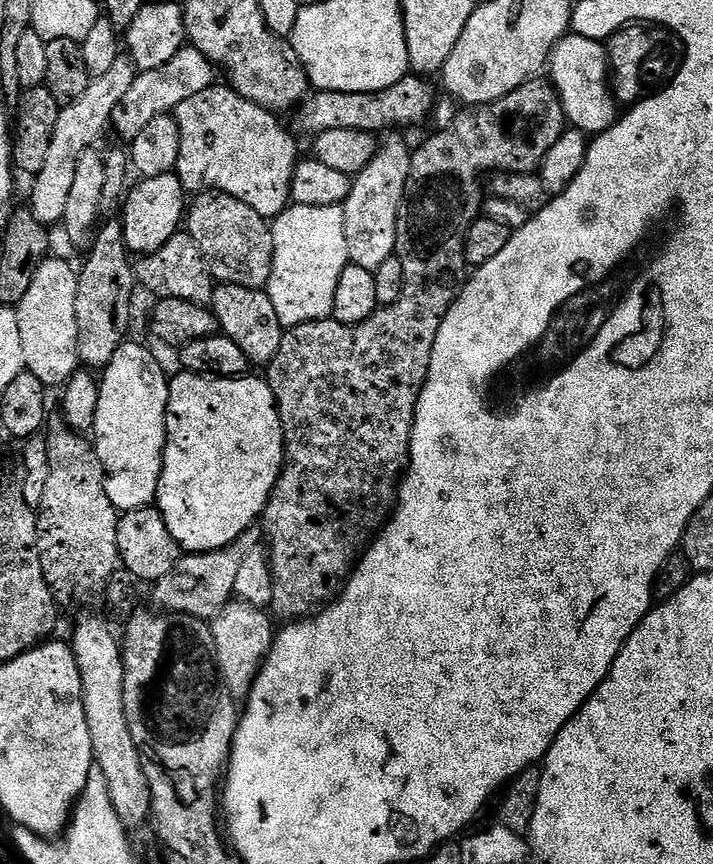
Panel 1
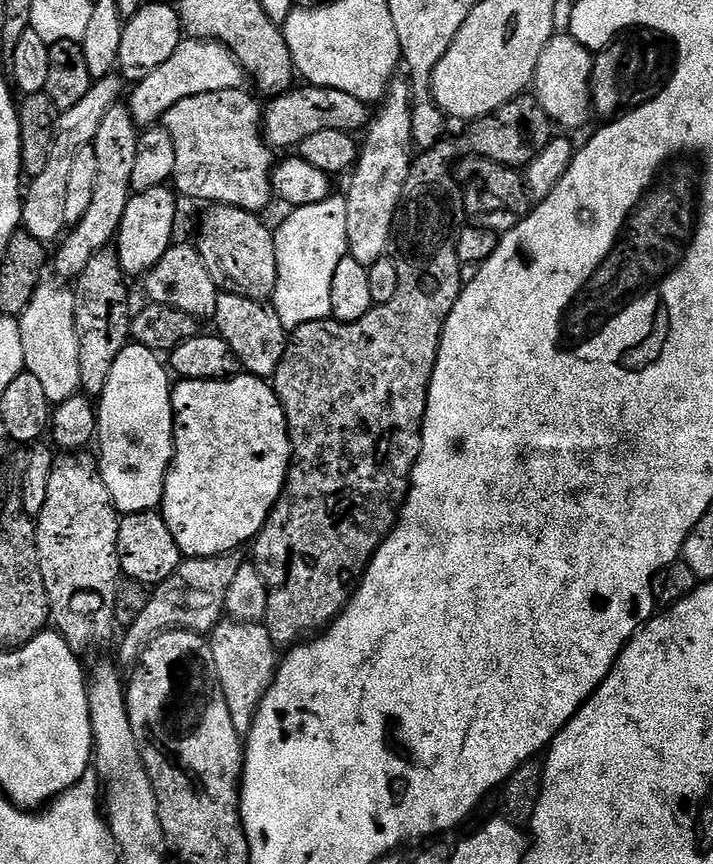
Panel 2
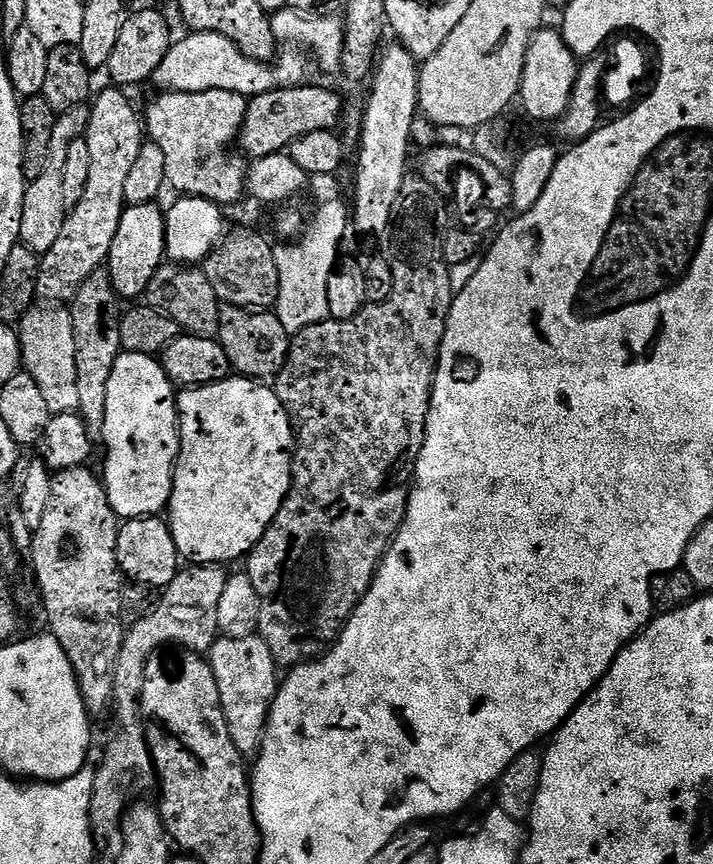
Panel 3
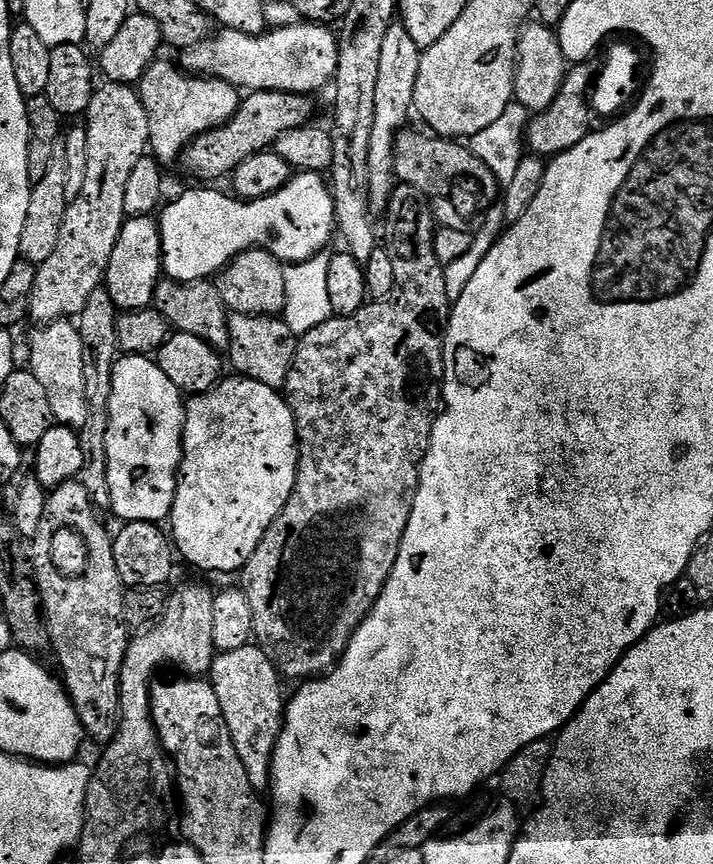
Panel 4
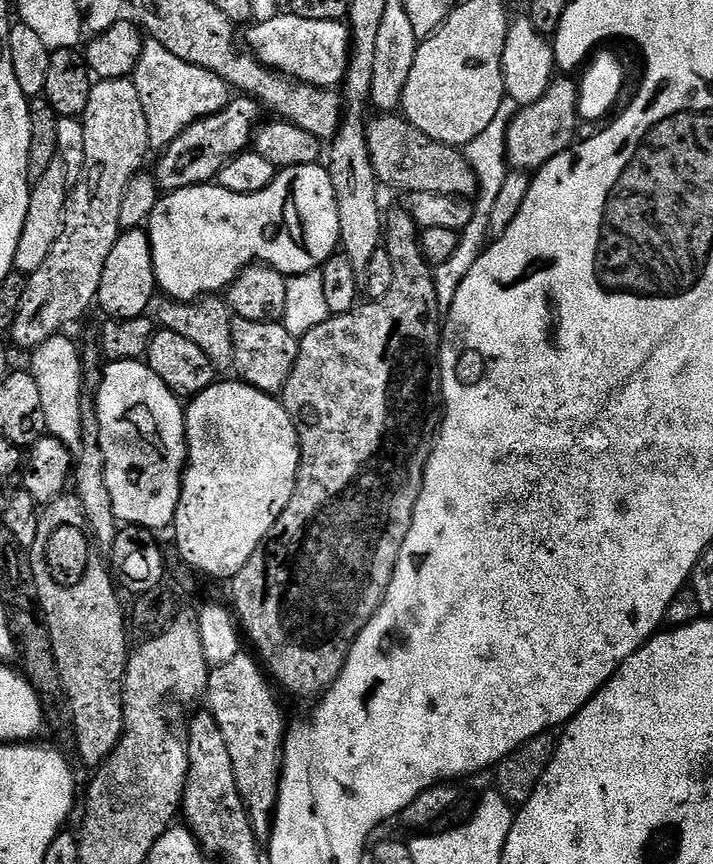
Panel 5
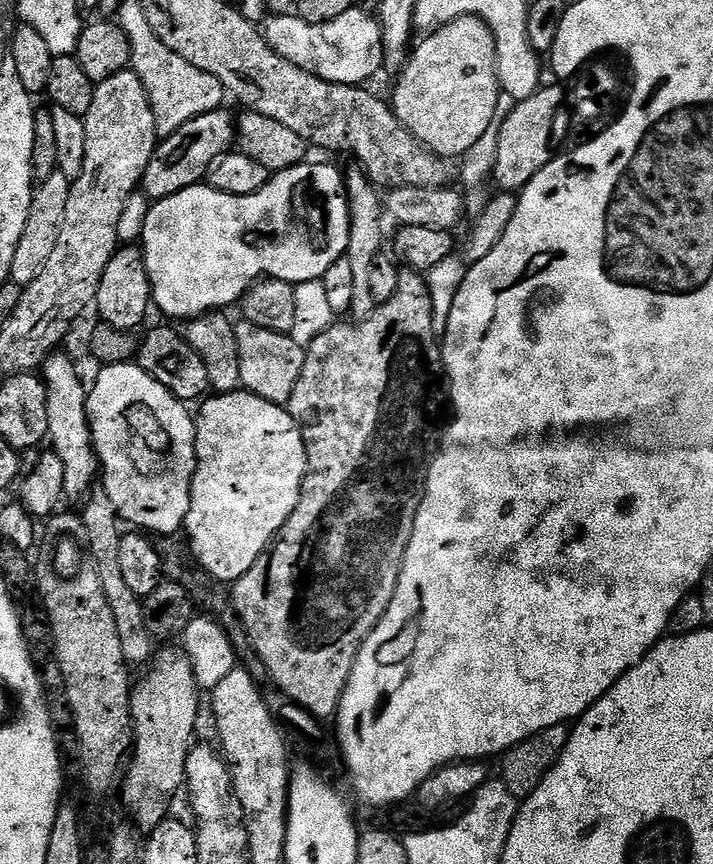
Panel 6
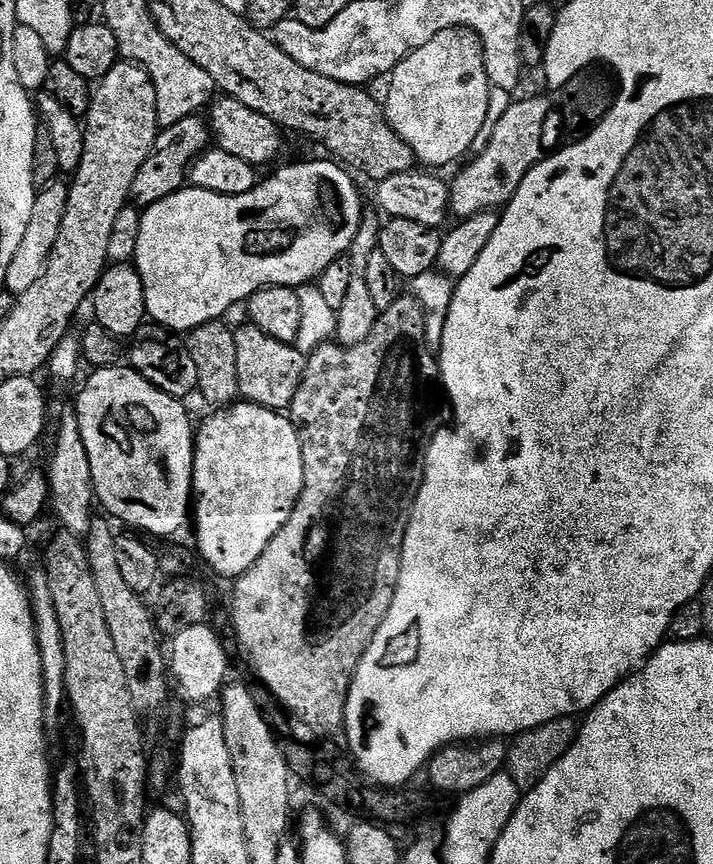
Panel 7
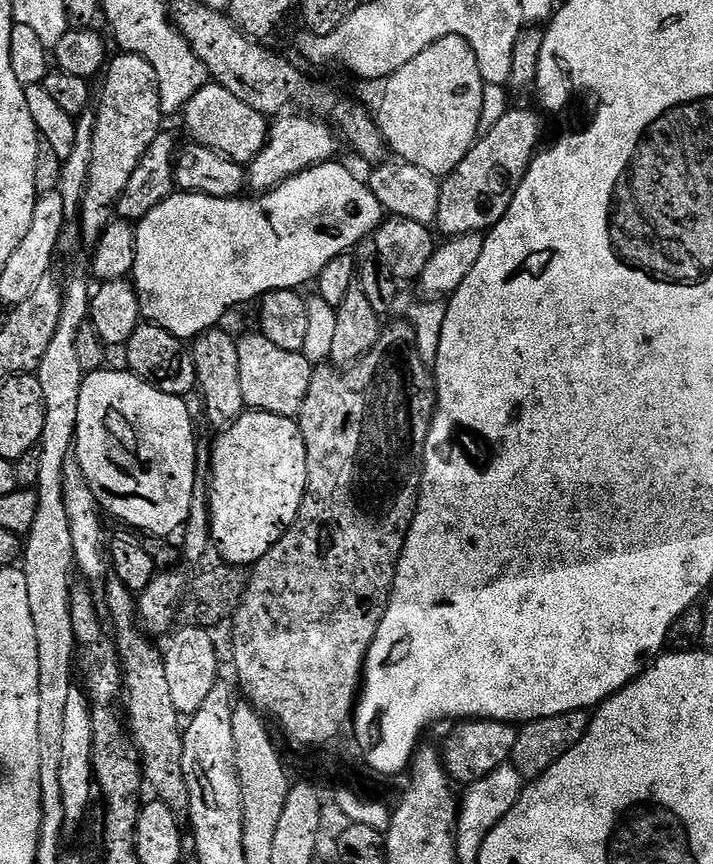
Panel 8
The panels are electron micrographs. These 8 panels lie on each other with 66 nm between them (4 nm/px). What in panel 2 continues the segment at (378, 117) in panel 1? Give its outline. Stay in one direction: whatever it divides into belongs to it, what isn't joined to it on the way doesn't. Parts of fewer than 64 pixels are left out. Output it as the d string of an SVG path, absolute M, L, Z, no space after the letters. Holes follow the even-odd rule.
M293 87L281 96L271 97L262 112L262 131L269 148L299 149L300 143L322 130L338 130L349 134L360 134L370 123L370 108L363 100L333 88Z

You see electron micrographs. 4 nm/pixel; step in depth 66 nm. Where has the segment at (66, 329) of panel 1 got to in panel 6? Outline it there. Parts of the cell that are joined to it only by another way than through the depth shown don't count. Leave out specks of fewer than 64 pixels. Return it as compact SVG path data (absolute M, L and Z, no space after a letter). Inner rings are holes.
M53 354L42 365L42 379L48 391L48 440L51 451L58 454L60 459L60 481L64 487L63 495L79 501L87 497L94 481L98 476L98 461L92 447L92 432L88 429L88 408L86 405L86 388L80 385L80 376L76 373L76 364L68 356Z

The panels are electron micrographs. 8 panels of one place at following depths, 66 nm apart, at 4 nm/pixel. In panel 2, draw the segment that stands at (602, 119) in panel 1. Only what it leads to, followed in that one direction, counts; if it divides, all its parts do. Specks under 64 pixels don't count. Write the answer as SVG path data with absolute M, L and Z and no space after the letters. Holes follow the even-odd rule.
M571 34L553 35L538 58L534 98L548 115L553 125L564 128L580 128L588 119L593 119L592 110L592 61L593 53L582 46Z

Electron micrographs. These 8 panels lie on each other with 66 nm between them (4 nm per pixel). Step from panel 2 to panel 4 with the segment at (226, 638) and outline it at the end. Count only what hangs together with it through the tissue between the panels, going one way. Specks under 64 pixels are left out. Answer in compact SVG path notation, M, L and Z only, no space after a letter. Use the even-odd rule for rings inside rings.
M250 642L236 650L220 652L212 662L210 679L214 694L218 694L218 706L222 706L222 718L226 718L234 750L238 750L238 758L242 758L242 766L246 766L246 778L250 778L253 788L267 789L272 778L272 755L284 726L286 692L284 696L280 673L259 644Z

